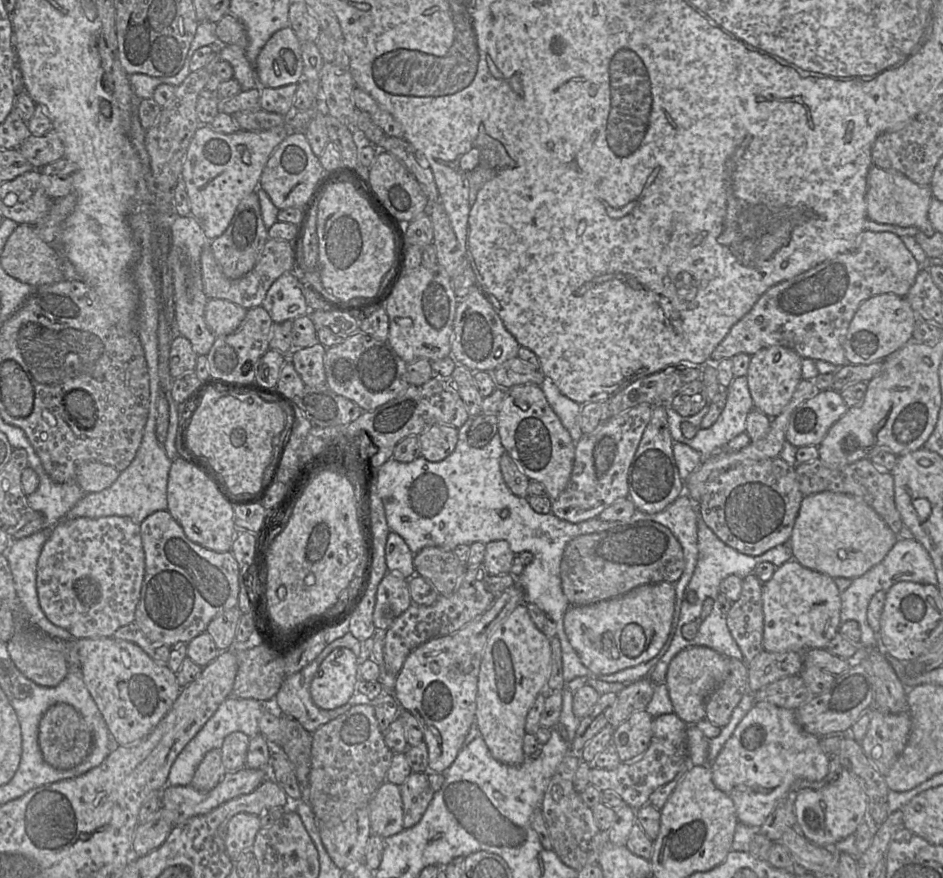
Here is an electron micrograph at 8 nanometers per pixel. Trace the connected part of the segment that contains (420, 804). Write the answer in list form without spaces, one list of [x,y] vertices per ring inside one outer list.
[[[412,772],[399,788],[403,803],[403,827],[411,828],[421,820],[435,792],[427,773]]]

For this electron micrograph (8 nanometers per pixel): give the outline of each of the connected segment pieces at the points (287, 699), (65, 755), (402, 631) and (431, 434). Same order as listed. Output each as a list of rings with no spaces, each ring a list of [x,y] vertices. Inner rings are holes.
[[[348,632],[343,637],[336,639],[335,641],[330,643],[309,665],[304,667],[299,672],[286,676],[273,700],[272,705],[281,715],[293,717],[303,726],[305,730],[310,733],[315,732],[319,727],[344,714],[345,712],[350,710],[352,706],[354,706],[347,703],[333,710],[325,710],[318,707],[313,702],[313,699],[311,697],[311,682],[315,674],[317,673],[319,666],[324,661],[324,659],[336,648],[348,648],[358,658],[361,652],[361,642],[356,639],[350,632]]]
[[[57,703],[43,714],[39,723],[39,746],[44,760],[59,770],[81,763],[92,748],[92,734],[79,712],[69,704]]]
[[[483,563],[467,568],[459,588],[450,596],[439,595],[431,606],[412,603],[386,632],[384,662],[389,673],[397,676],[407,656],[417,647],[436,637],[455,633],[481,616],[494,603],[496,597],[485,588],[485,579],[490,576]]]
[[[435,424],[419,436],[421,455],[430,462],[448,457],[458,442],[458,429],[447,424]]]

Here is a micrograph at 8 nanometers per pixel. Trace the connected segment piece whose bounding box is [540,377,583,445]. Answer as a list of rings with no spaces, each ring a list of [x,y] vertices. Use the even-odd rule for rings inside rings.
[[[545,377],[540,385],[549,405],[569,432],[575,445],[583,435],[581,430],[581,408],[577,402],[563,395],[554,382]]]

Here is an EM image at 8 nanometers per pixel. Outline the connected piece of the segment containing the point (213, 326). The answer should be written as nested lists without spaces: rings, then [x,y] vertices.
[[[209,298],[205,320],[216,337],[233,333],[243,322],[247,309],[225,299]]]

